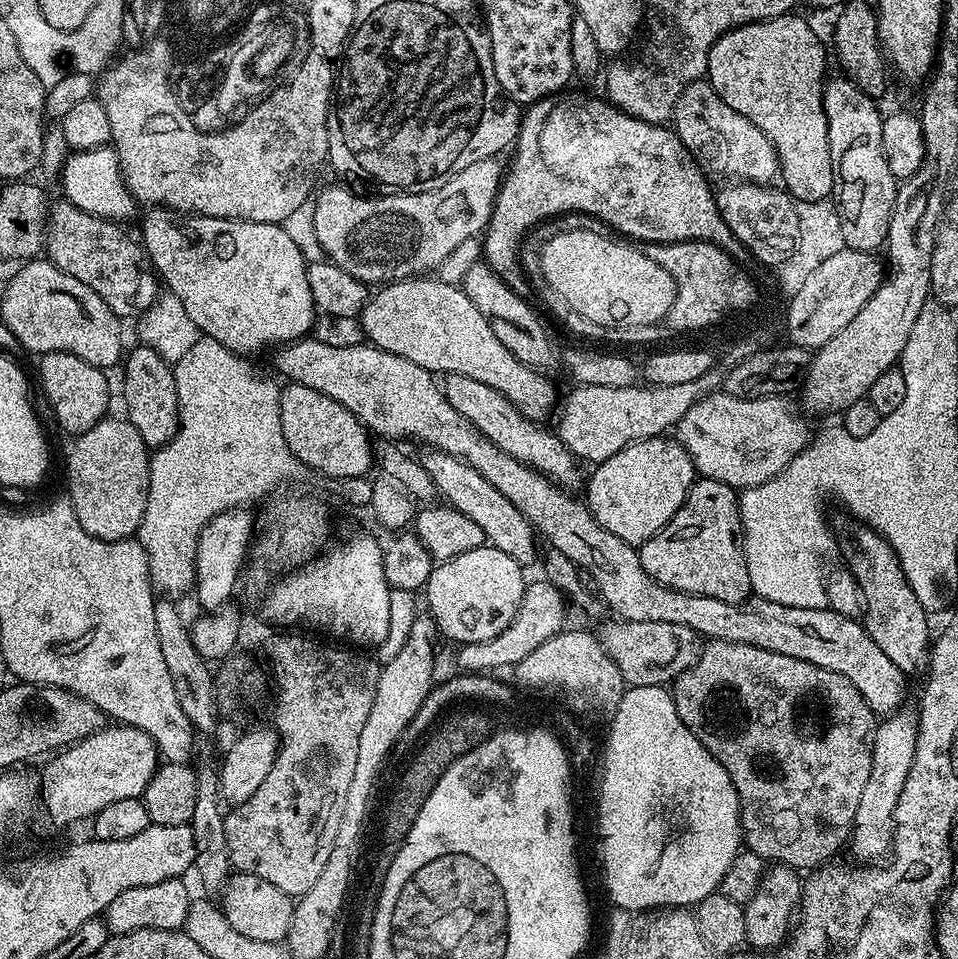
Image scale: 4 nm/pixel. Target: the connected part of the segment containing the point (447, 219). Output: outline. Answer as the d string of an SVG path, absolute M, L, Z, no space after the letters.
M493 158L491 160L483 160L482 162L474 162L474 166L466 166L466 170L458 170L458 174L454 174L454 178L450 178L450 182L442 182L442 186L438 186L438 190L426 190L418 194L410 194L409 192L402 192L399 194L376 194L380 196L359 196L356 192L351 192L348 188L328 188L320 197L315 197L312 208L312 232L316 235L316 240L320 243L320 248L325 257L331 260L342 270L346 270L346 274L350 274L354 278L358 278L362 283L369 286L383 286L389 282L398 280L407 280L415 277L417 274L428 274L431 268L436 268L452 251L455 250L459 244L467 242L471 236L479 237L484 229L488 227L488 219L492 213L492 207L496 201L496 195L500 189L500 182L502 179L502 164L501 161Z

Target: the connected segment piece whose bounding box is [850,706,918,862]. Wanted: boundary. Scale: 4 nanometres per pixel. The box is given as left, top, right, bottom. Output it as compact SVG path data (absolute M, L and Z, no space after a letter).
M901 707L899 710L885 715L876 726L876 737L870 762L870 778L866 778L866 786L862 789L862 798L858 798L858 810L854 814L850 837L850 849L852 848L853 854L860 859L857 860L860 862L883 861L892 850L896 807L900 801L902 786L906 786L906 774L910 774L910 766L914 762L916 753L918 712L915 707L908 707Z

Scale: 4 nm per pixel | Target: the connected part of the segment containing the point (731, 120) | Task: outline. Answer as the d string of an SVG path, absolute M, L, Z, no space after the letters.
M707 79L696 80L682 90L672 111L670 124L705 176L725 176L728 182L766 185L771 185L777 179L780 163L770 138L766 138L766 134L762 134L762 130L758 130L750 118L726 106Z

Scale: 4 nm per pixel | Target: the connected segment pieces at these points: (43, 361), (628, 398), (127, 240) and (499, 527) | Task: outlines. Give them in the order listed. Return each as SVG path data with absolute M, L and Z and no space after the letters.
M46 352L39 360L40 384L62 431L72 432L73 437L78 437L109 415L105 369L90 366L90 362L82 362L82 358L65 352Z
M714 366L702 374L702 378L694 378L694 382L678 382L678 386L654 384L640 388L581 384L573 387L573 392L565 400L563 397L558 408L560 421L554 425L554 431L577 461L592 460L593 465L598 465L634 442L663 436L675 429L690 406L723 385L725 375L723 367Z
M60 198L48 209L46 256L58 270L78 278L82 286L90 286L116 316L139 318L158 299L158 276L143 247L120 228L119 223L103 220L74 206L67 198Z
M437 448L421 452L424 453L419 453L420 465L426 470L426 474L430 474L437 493L441 497L444 495L451 507L472 519L484 531L484 539L491 547L502 550L502 554L510 554L510 558L517 560L521 566L535 562L538 533L532 523L520 513L518 506L510 502L510 498L505 498L499 490L494 490L494 486L490 486L490 482L486 482L486 478L482 478L482 474L478 474L478 470L474 470L474 466L466 461L439 452Z

